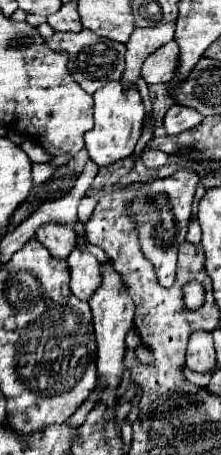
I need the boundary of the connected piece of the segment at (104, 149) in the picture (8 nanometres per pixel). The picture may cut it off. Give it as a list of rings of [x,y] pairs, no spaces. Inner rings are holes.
[[[110,81],[94,93],[94,129],[84,135],[86,149],[90,159],[98,167],[112,165],[118,159],[124,159],[134,153],[136,141],[142,133],[144,121],[144,103],[136,87],[124,87],[122,81]]]

